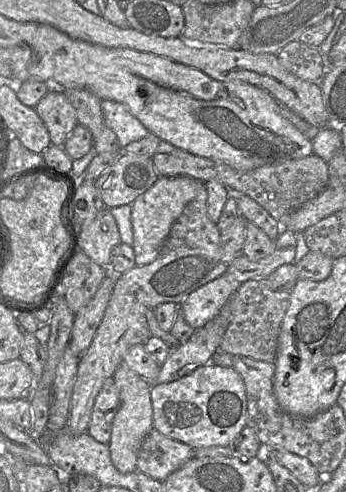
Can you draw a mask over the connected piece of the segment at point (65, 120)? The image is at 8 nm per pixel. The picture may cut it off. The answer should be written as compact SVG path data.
M50 89L35 106L35 111L48 130L51 145L62 147L78 124L76 111L63 90Z

